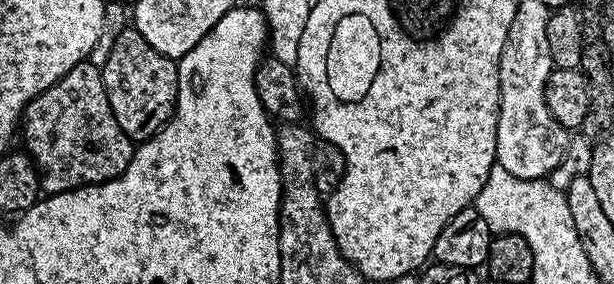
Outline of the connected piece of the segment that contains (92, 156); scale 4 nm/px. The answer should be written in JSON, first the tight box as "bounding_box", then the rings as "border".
{"bounding_box":[22,62,134,194],"border":[[[90,62],[75,64],[54,86],[33,98],[24,108],[22,132],[23,128],[23,147],[36,164],[41,189],[48,194],[69,192],[88,184],[105,184],[121,176],[132,161],[134,141],[124,133],[122,126],[118,126],[118,118],[114,118],[114,110],[110,110],[103,71]]]}

